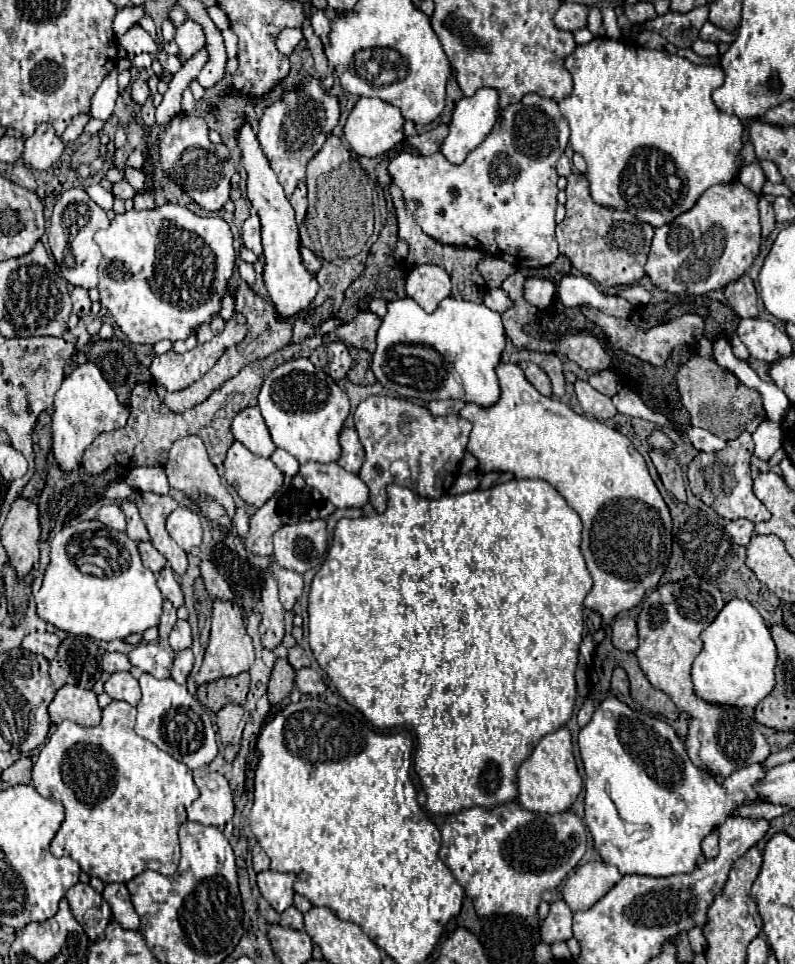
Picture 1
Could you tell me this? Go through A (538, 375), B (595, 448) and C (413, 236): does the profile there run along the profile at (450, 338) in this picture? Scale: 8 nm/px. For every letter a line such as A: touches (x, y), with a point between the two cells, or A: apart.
A: apart
B: touches (499, 388)
C: touches (465, 299)

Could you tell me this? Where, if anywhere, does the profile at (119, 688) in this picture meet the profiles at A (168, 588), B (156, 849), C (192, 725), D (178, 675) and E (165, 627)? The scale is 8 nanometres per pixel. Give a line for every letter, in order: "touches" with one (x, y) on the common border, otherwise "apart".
A: apart
B: touches (124, 701)
C: touches (140, 691)
D: apart
E: apart

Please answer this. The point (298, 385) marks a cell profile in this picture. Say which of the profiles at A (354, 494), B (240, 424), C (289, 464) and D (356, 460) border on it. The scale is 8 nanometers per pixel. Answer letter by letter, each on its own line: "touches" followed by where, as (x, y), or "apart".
A: touches (318, 461)
B: touches (266, 426)
C: touches (289, 453)
D: touches (340, 444)

